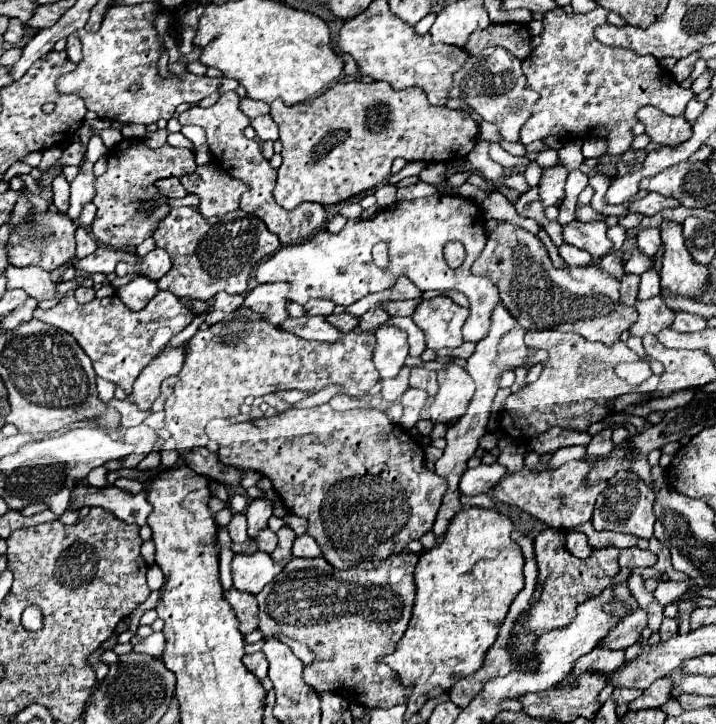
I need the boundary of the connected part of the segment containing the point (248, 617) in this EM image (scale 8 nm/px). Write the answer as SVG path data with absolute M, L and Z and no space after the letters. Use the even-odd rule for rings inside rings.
M234 587L224 591L226 601L232 605L232 609L236 611L236 617L240 621L240 633L248 635L258 627L258 603L256 597L252 593L244 593L238 591Z

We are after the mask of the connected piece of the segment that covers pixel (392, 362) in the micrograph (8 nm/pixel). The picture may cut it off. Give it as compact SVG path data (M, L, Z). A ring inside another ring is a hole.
M380 325L376 329L376 349L374 365L382 379L396 377L408 355L408 335L394 325Z

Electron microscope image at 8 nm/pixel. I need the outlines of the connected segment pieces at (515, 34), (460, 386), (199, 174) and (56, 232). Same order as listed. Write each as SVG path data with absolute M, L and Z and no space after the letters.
M520 23L490 25L484 31L472 33L464 49L470 55L476 55L484 47L492 47L492 45L504 47L518 59L526 59L530 55L530 31L526 25L520 25Z
M448 363L438 371L440 389L430 403L430 419L434 423L448 423L452 419L460 419L468 405L462 405L474 395L472 377L456 363Z
M206 163L198 165L192 175L180 177L184 189L200 199L198 213L208 217L226 215L240 207L242 193L248 191L248 185L230 177L220 165Z
M44 213L38 223L38 233L28 233L32 225L18 225L6 243L6 253L8 253L8 263L16 267L26 267L26 265L38 265L46 271L52 271L60 265L64 265L76 251L76 241L74 241L74 231L76 225L66 213Z

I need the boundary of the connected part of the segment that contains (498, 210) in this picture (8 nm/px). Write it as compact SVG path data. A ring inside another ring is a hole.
M500 193L488 195L488 199L482 203L482 211L484 211L484 215L488 219L508 221L508 223L514 223L514 225L518 225L518 227L522 227L526 231L532 231L532 233L538 233L538 229L540 229L540 225L534 219L526 219L526 217L518 215L518 211Z

